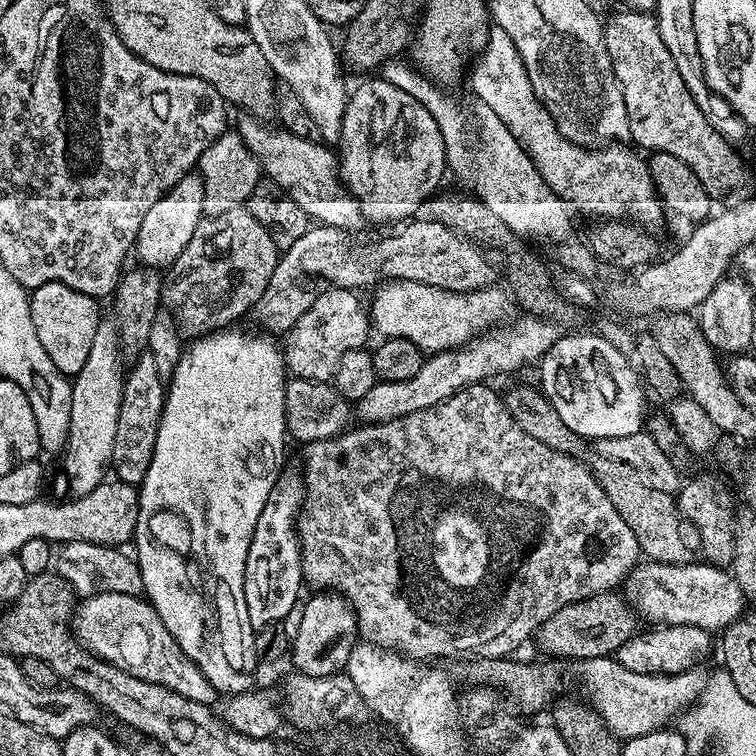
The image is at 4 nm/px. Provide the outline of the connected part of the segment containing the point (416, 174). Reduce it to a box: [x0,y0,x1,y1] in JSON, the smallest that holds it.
[338,78,446,220]

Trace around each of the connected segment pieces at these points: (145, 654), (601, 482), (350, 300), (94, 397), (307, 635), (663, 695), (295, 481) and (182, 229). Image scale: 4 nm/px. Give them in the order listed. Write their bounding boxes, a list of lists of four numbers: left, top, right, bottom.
[[70,593,218,706],[586,454,693,564],[282,288,370,381],[62,319,126,497],[290,590,358,676],[571,656,706,742],[246,466,304,630],[134,174,204,270]]

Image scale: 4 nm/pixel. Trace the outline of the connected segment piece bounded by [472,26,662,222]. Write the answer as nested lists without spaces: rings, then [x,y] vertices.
[[[489,27],[480,50],[480,57],[472,68],[473,94],[485,104],[483,107],[487,111],[498,114],[510,134],[514,134],[514,138],[528,151],[546,186],[550,186],[554,194],[558,194],[575,211],[577,208],[580,212],[600,216],[596,218],[631,218],[636,222],[659,218],[662,213],[660,198],[656,195],[647,159],[643,155],[640,157],[639,151],[624,142],[583,148],[562,135],[534,94],[526,66],[506,30]]]

